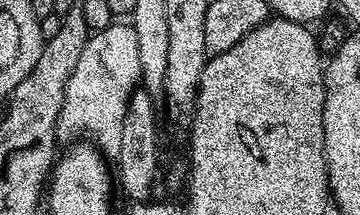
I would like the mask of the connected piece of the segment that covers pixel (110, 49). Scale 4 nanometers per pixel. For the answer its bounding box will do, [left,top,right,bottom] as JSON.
[56,23,140,154]

